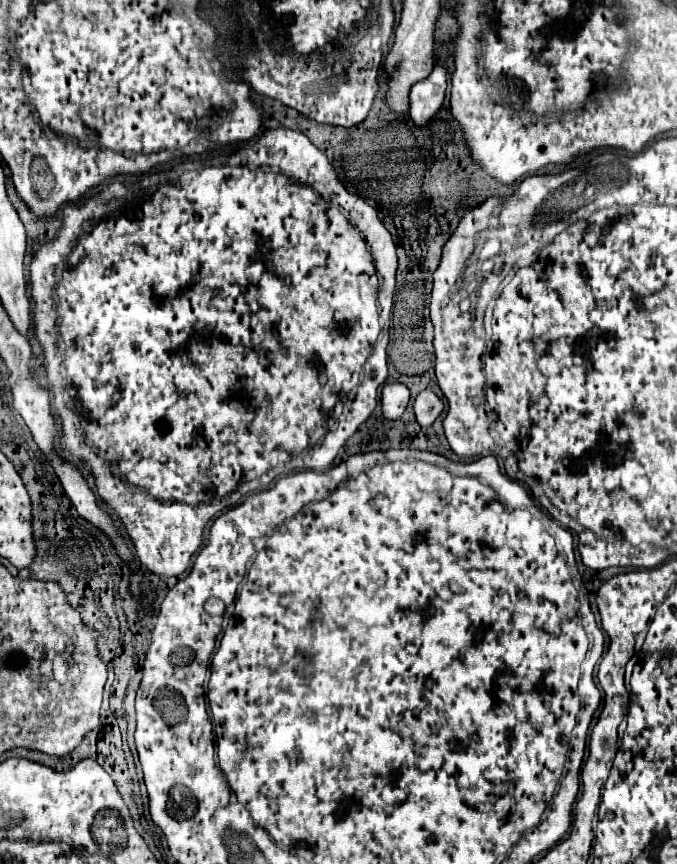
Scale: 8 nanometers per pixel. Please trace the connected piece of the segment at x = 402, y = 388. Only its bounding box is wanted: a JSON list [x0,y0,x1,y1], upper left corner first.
[381,382,409,420]

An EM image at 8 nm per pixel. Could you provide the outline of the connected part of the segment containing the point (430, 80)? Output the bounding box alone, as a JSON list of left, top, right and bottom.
[409,62,447,128]

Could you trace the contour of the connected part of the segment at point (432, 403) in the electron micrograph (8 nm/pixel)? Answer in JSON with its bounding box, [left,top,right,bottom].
[413,390,445,426]

